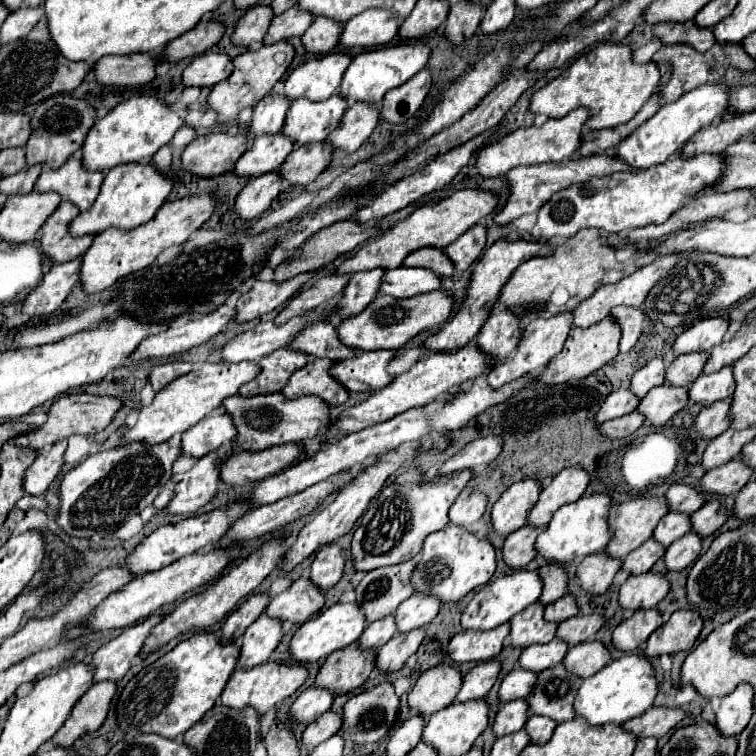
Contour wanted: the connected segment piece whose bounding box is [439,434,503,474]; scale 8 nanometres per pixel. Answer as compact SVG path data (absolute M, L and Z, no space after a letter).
M495 434L477 438L469 442L461 452L451 456L445 462L445 466L439 470L439 474L449 474L455 470L463 470L463 468L479 468L481 464L489 464L491 460L495 460L501 450L503 450L503 442Z

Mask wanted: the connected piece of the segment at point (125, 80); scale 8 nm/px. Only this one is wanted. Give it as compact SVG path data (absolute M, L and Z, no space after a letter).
M147 52L135 56L103 56L95 66L95 76L101 84L137 86L151 82L157 76L157 66L159 56Z

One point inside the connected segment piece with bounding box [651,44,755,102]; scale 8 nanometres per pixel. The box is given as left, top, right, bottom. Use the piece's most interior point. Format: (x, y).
(689, 68)

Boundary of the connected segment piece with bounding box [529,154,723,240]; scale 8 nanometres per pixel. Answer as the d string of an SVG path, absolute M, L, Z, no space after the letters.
M699 154L691 160L671 156L671 160L659 164L659 168L643 172L613 172L609 176L591 178L585 184L573 184L563 192L557 192L537 212L537 222L531 228L533 240L553 236L569 238L581 228L597 228L605 234L619 234L621 230L633 230L647 224L661 224L667 220L689 196L697 196L709 188L721 174L721 156Z

